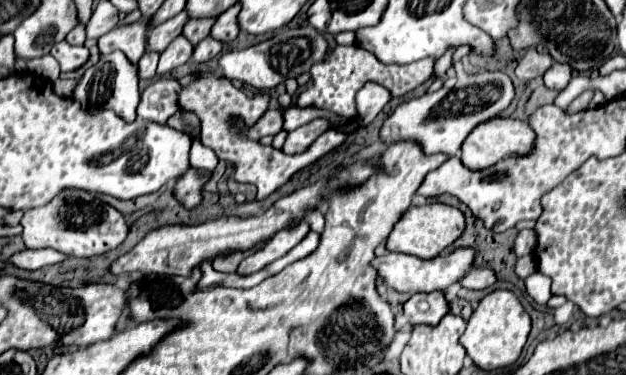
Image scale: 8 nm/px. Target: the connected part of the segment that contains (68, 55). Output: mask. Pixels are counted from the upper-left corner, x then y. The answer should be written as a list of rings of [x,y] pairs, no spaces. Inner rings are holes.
[[[61,41],[61,43],[53,45],[51,55],[59,61],[61,71],[73,71],[87,61],[89,49],[87,47],[73,47],[67,41]]]

